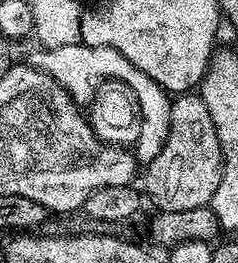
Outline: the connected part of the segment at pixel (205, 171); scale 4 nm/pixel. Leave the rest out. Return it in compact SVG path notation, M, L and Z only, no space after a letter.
M182 93L170 105L170 132L164 149L145 168L145 194L155 203L158 211L200 209L210 206L212 193L220 185L222 176L222 150L216 125L212 125L209 102L198 93Z

